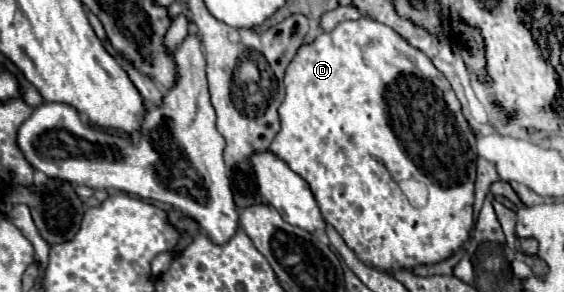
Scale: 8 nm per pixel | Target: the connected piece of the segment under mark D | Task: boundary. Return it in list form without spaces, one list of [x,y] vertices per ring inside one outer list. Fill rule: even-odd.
[[[362,17],[358,21],[342,21],[338,23],[332,31],[318,35],[310,45],[304,45],[298,49],[296,57],[292,59],[292,63],[286,69],[286,77],[284,77],[284,85],[286,85],[286,97],[280,105],[280,123],[282,129],[276,135],[276,139],[270,145],[270,153],[274,153],[278,159],[286,161],[288,167],[298,173],[304,181],[308,181],[324,219],[342,235],[342,239],[346,241],[346,245],[356,253],[356,257],[378,269],[384,273],[390,271],[400,271],[400,269],[414,269],[420,265],[436,265],[446,261],[448,257],[452,257],[456,251],[460,251],[460,247],[464,245],[464,241],[470,235],[470,229],[474,225],[474,181],[476,181],[476,137],[462,113],[462,105],[458,101],[458,97],[454,95],[448,79],[432,65],[432,61],[416,47],[412,47],[406,39],[402,39],[394,29],[390,29],[384,23],[378,23],[374,19]],[[398,179],[416,179],[420,183],[424,183],[428,187],[428,203],[420,209],[416,209],[412,203],[408,203],[406,195],[400,191]]]

